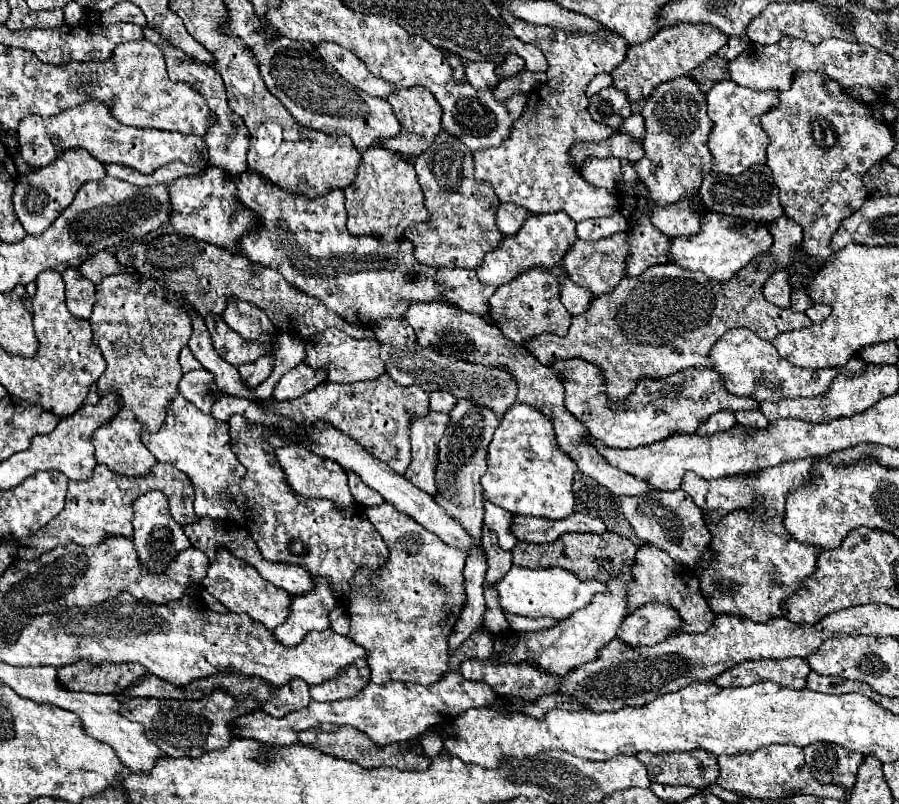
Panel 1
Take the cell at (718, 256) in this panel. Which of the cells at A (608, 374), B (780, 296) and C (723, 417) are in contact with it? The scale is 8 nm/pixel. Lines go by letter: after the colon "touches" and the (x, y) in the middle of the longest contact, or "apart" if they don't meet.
A: touches (711, 277)
B: apart
C: apart

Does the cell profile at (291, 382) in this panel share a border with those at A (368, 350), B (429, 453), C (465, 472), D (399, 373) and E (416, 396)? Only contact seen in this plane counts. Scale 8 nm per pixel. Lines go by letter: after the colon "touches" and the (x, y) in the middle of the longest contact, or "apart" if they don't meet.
A: touches (316, 369)
B: apart
C: apart
D: apart
E: touches (298, 397)

